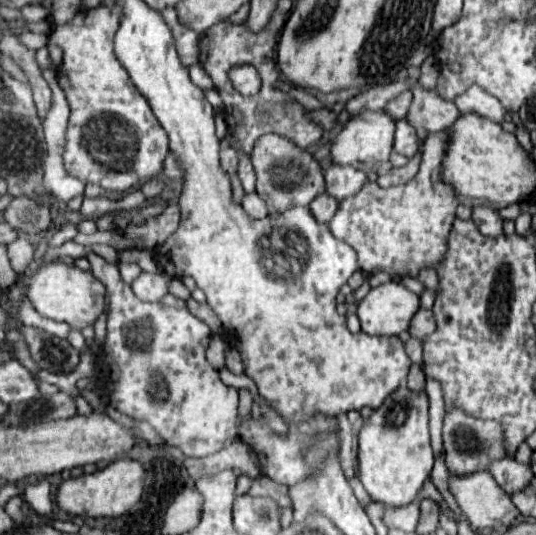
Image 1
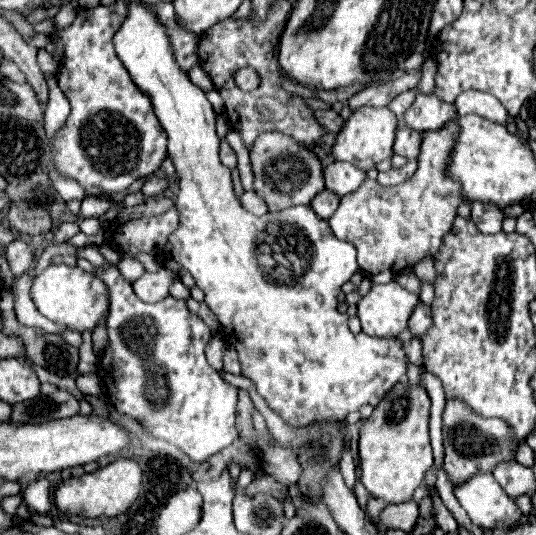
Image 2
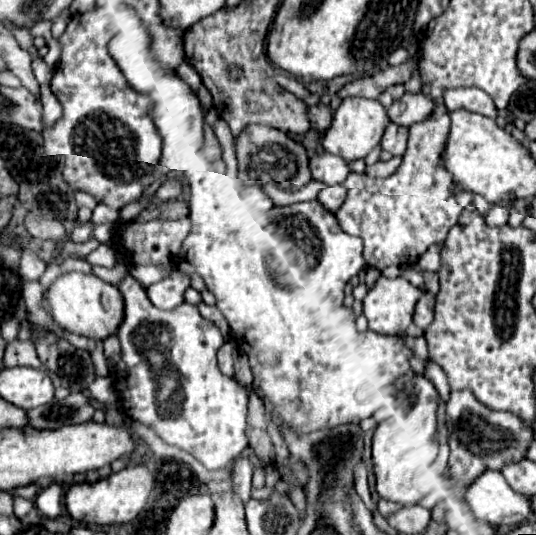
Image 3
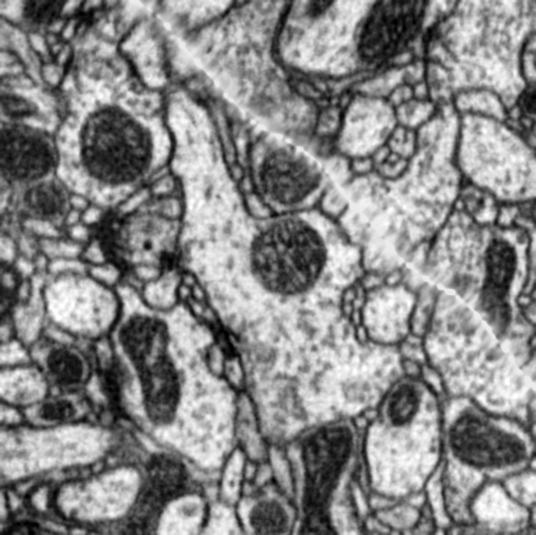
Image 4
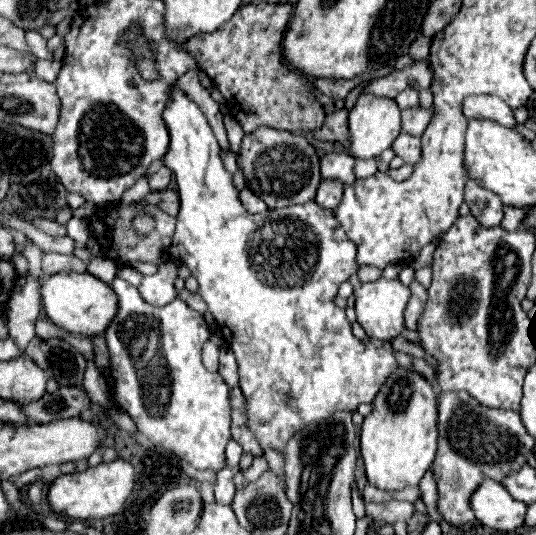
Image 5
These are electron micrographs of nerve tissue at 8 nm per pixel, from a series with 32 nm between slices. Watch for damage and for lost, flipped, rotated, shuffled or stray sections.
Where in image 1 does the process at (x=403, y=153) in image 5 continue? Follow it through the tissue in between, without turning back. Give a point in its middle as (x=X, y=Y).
(x=405, y=143)

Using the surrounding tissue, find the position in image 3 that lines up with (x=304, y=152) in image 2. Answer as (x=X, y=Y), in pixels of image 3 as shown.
(x=291, y=146)

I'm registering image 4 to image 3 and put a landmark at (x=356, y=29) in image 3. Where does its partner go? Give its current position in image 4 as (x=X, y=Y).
(x=364, y=30)

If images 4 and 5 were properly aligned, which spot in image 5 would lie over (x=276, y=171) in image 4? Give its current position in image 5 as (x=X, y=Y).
(x=271, y=167)

